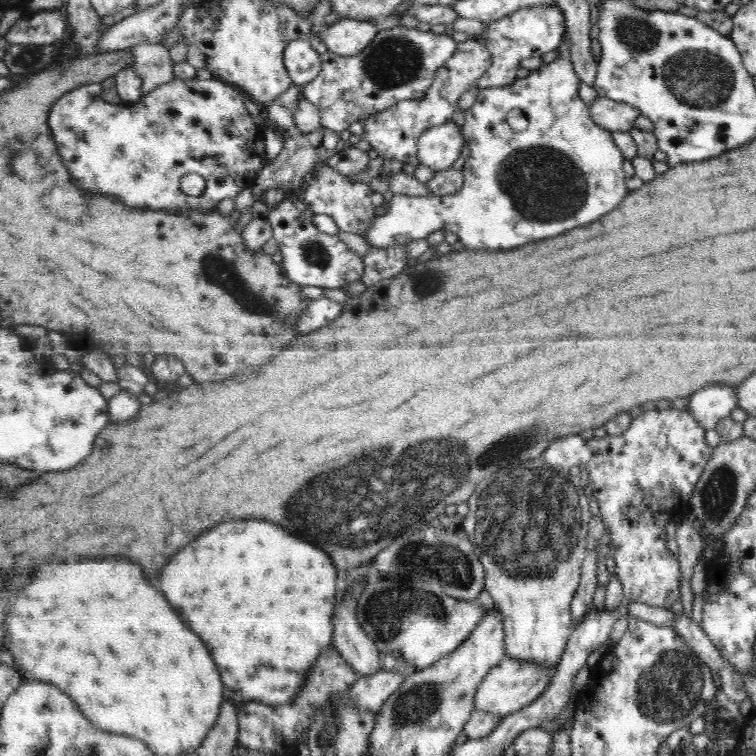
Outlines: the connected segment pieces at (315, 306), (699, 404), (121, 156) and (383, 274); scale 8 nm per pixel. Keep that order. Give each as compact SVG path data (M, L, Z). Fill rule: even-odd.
M321 297L318 300L311 300L304 310L302 310L294 330L298 335L308 334L308 332L322 328L330 324L334 318L338 318L343 311L343 304L334 302L330 298Z
M714 383L694 392L689 397L687 408L705 429L711 429L730 416L737 404L735 386Z
M196 75L192 78L178 79L175 78L168 84L161 84L157 86L152 92L146 94L135 104L126 102L119 104L112 104L104 101L100 97L102 92L101 82L89 83L80 85L67 93L64 93L52 106L48 118L47 126L50 130L50 138L53 139L54 146L57 148L57 154L61 156L61 162L67 168L74 184L84 190L85 192L92 192L93 194L102 194L106 198L116 198L120 200L125 206L134 208L134 210L142 210L142 208L148 208L148 210L169 210L176 213L184 212L184 210L212 210L217 208L218 204L224 200L224 198L236 198L238 192L242 192L244 188L255 184L255 180L259 178L260 171L267 166L267 154L264 144L264 138L260 134L260 130L254 126L252 122L252 116L248 113L248 109L244 105L245 94L234 90L234 86L220 79L200 79ZM186 174L199 174L204 178L206 185L203 193L199 196L186 195L180 189L180 180L186 176Z
M370 247L370 252L363 259L364 272L362 283L368 288L380 281L395 277L411 264L406 248L391 247L390 250L378 250Z

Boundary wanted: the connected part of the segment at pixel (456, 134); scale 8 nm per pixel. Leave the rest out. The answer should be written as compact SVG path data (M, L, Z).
M453 122L429 128L419 136L417 159L420 165L429 166L434 172L452 167L460 158L462 147L466 145L463 136Z

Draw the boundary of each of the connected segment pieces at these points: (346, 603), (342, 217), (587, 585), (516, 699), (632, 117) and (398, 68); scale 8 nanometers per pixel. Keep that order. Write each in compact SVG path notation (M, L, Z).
M364 580L354 581L352 585L342 593L333 607L333 646L338 649L338 652L344 657L348 664L358 673L360 677L370 676L382 669L382 657L379 656L379 649L374 644L374 641L366 632L364 632L363 625L358 619L358 604L359 596L367 588L369 582Z
M318 163L313 168L312 181L304 192L300 206L310 209L314 215L327 214L334 219L340 230L365 238L366 226L386 208L388 200L388 194L372 191L369 183L353 182L351 178L333 172L328 165Z
M596 546L592 550L587 550L583 560L579 587L576 589L569 608L574 624L579 623L589 612L595 611L593 596L598 586L598 579L596 579L598 549L599 547Z
M507 656L484 676L475 694L475 708L503 718L519 712L520 709L528 707L528 704L535 703L547 691L547 688L554 682L556 670L558 670L558 665L544 665L538 661L521 661Z
M596 97L588 110L592 122L612 132L628 132L641 115L631 104L617 103L606 97Z
M399 24L396 28L380 31L359 55L340 56L328 50L322 55L323 64L311 83L301 85L302 98L318 107L322 127L329 128L333 132L342 132L350 128L354 122L363 122L377 112L386 111L400 100L416 99L424 96L424 92L430 88L434 77L440 67L456 52L458 42L452 37L434 32L421 32L416 29L408 29Z

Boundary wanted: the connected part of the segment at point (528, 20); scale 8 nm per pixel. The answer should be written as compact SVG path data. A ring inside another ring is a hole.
M537 4L533 7L521 8L504 18L492 21L486 26L480 39L491 52L492 64L488 70L475 82L476 88L486 91L487 88L512 84L516 80L516 72L520 62L526 58L538 58L552 52L560 46L566 33L566 24L563 9L556 4Z

